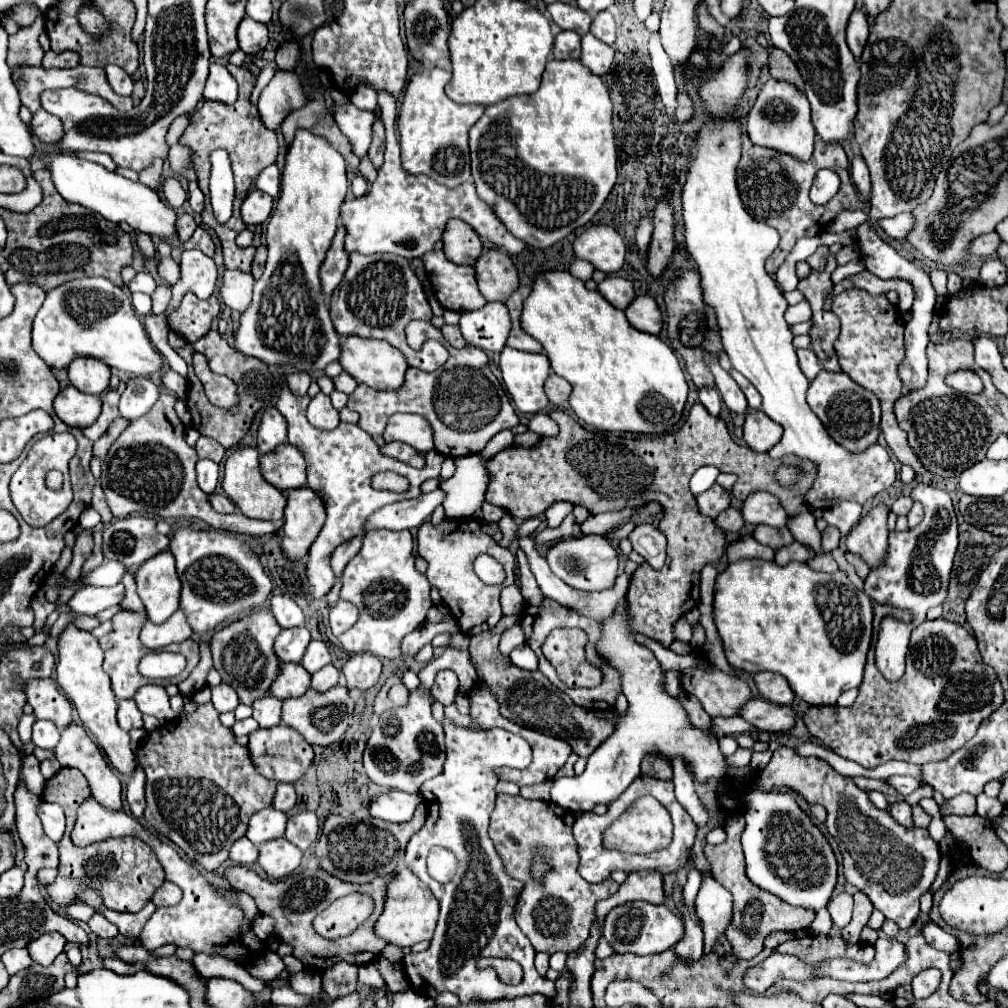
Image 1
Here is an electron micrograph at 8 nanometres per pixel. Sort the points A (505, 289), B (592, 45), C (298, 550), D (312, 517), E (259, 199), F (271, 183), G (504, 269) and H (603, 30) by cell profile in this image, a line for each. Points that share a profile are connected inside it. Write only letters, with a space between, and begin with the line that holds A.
A G
B
C D
E
F
H

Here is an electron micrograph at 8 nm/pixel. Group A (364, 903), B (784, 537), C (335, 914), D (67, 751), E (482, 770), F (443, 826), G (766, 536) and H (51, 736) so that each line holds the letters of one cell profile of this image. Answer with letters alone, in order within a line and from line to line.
A C
B G
D
E F
H

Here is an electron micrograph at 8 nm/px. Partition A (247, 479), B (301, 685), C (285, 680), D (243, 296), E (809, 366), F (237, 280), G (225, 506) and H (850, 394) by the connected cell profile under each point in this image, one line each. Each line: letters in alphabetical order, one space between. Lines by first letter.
A
B C
D F
E
G
H

